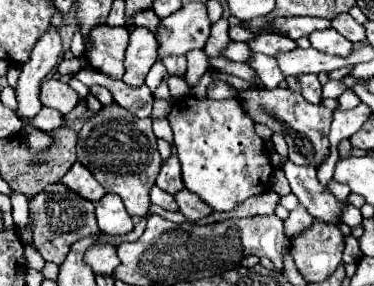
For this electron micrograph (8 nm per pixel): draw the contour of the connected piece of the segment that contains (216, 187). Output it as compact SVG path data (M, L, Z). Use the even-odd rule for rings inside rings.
M188 95L172 105L172 111L168 113L166 119L170 121L174 133L174 147L178 151L186 189L202 197L202 201L206 201L214 211L230 211L248 197L260 195L270 189L270 177L274 173L270 163L270 153L266 151L264 141L256 135L254 121L244 113L244 109L240 109L240 101L236 99L210 101Z

